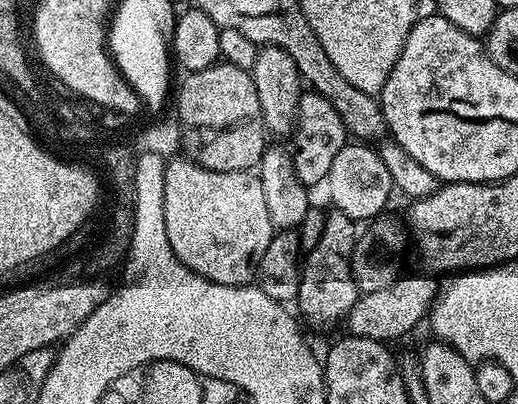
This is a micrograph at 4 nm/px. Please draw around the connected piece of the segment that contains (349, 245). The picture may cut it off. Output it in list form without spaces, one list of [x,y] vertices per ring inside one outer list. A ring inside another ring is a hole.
[[[331,209],[326,215],[323,232],[314,250],[308,252],[301,263],[299,294],[296,306],[303,316],[314,326],[332,326],[347,317],[354,302],[359,300],[360,291],[352,278],[351,260],[358,246],[357,223],[341,211]]]

